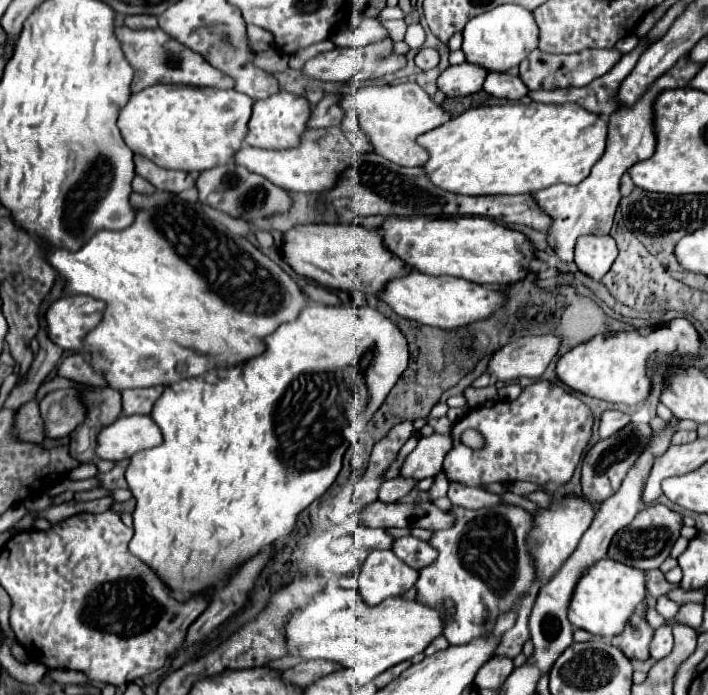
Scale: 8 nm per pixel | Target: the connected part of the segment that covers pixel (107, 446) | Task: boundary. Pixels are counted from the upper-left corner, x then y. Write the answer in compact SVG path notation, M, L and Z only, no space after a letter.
M121 416L117 422L101 430L97 454L103 460L125 460L133 454L161 444L161 428L151 416Z

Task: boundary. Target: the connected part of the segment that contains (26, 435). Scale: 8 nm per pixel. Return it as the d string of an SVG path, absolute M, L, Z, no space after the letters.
M31 400L29 404L23 404L17 410L15 434L21 440L31 440L31 442L43 442L45 440L45 422L41 418L37 400Z

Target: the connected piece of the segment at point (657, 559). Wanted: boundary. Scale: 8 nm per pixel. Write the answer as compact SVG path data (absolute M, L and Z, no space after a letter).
M663 504L647 506L633 518L633 522L627 528L623 528L621 532L617 532L613 536L613 542L609 546L609 558L619 560L619 562L623 562L631 568L639 568L639 570L659 568L661 562L665 558L669 558L671 548L681 534L681 528L683 528L683 520L677 512L669 510Z

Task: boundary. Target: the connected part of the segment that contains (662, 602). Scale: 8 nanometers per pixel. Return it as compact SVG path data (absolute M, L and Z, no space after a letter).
M663 596L663 598L659 598L659 600L657 600L657 606L655 606L655 608L657 608L657 612L659 612L665 620L671 620L671 618L677 614L679 604L675 604L675 602L671 602L669 598L665 598L665 596Z

